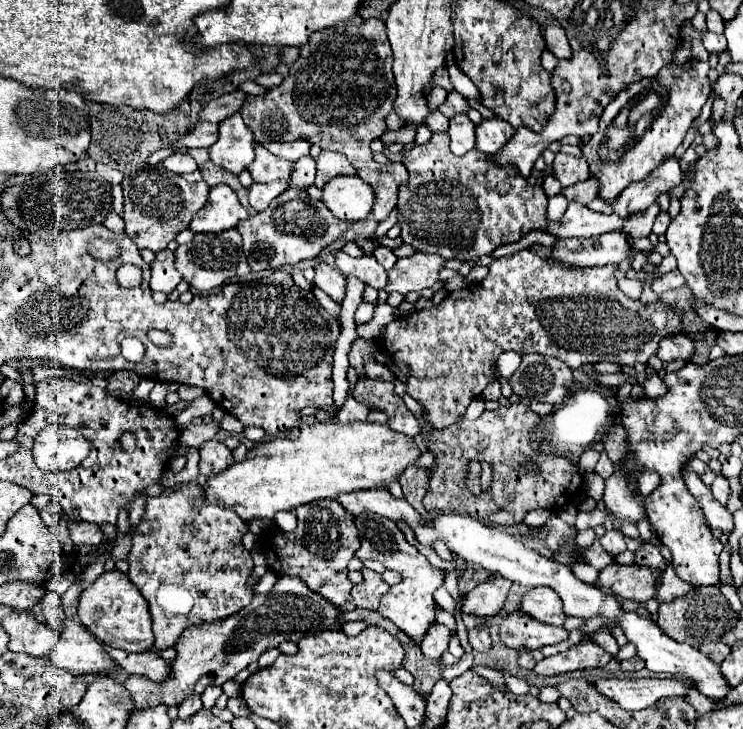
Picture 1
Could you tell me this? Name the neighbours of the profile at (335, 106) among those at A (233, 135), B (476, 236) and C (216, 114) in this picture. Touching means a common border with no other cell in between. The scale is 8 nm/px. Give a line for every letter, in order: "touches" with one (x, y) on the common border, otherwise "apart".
A: touches (247, 126)
B: touches (401, 183)
C: touches (243, 102)

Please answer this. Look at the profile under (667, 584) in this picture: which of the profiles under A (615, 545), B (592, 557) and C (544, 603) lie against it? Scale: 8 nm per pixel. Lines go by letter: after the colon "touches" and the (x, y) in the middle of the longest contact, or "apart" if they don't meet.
A: apart
B: apart
C: apart

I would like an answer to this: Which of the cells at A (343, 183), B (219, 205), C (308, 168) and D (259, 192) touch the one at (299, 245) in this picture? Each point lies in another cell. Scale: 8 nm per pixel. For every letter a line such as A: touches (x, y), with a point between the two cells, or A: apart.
A: touches (332, 213)
B: touches (241, 220)
C: touches (298, 189)
D: touches (274, 199)

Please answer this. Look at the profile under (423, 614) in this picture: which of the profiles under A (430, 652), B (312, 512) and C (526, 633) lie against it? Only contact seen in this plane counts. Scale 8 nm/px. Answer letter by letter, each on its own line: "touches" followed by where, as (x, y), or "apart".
A: touches (426, 632)
B: touches (358, 534)
C: apart

